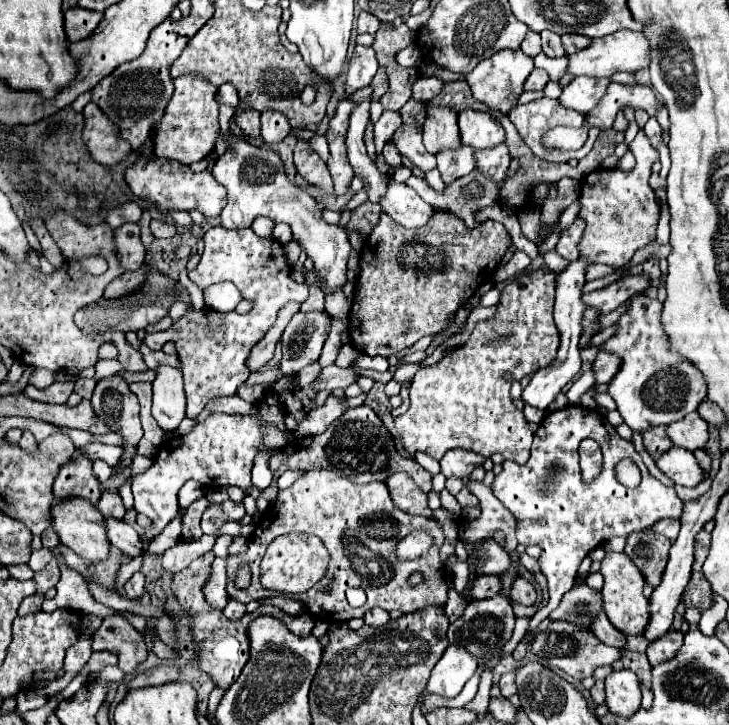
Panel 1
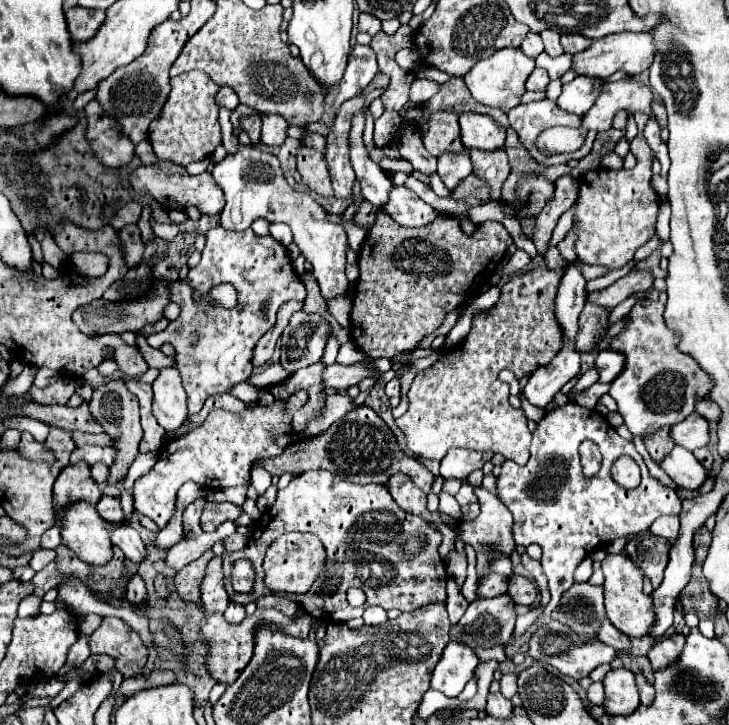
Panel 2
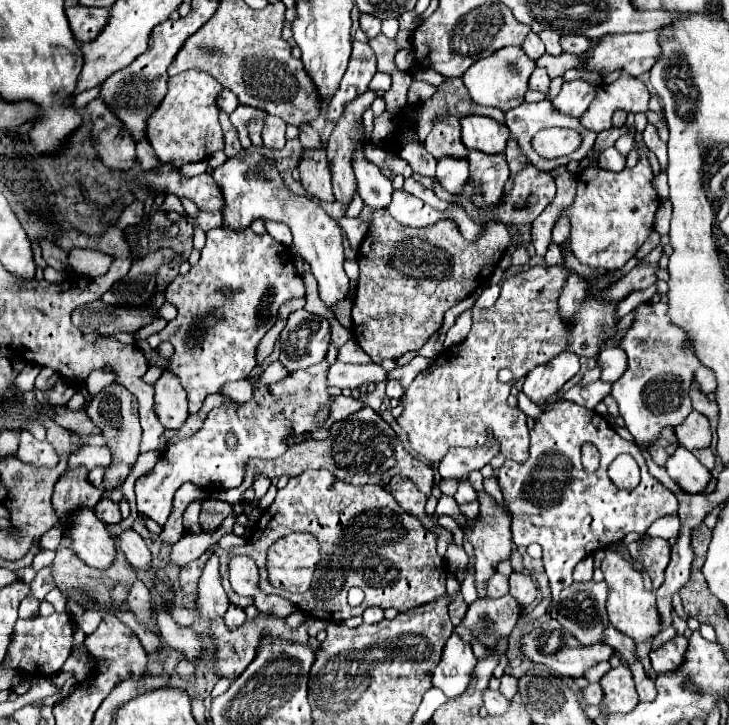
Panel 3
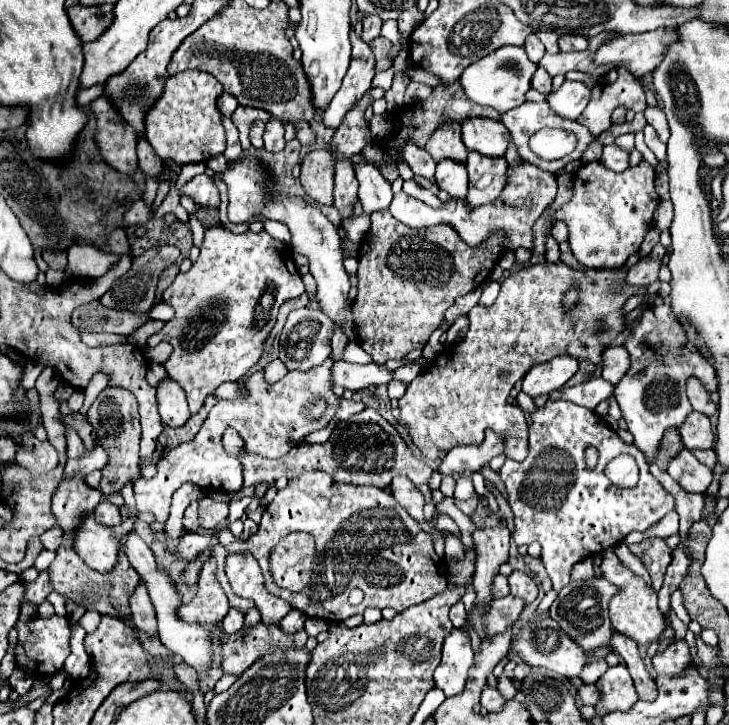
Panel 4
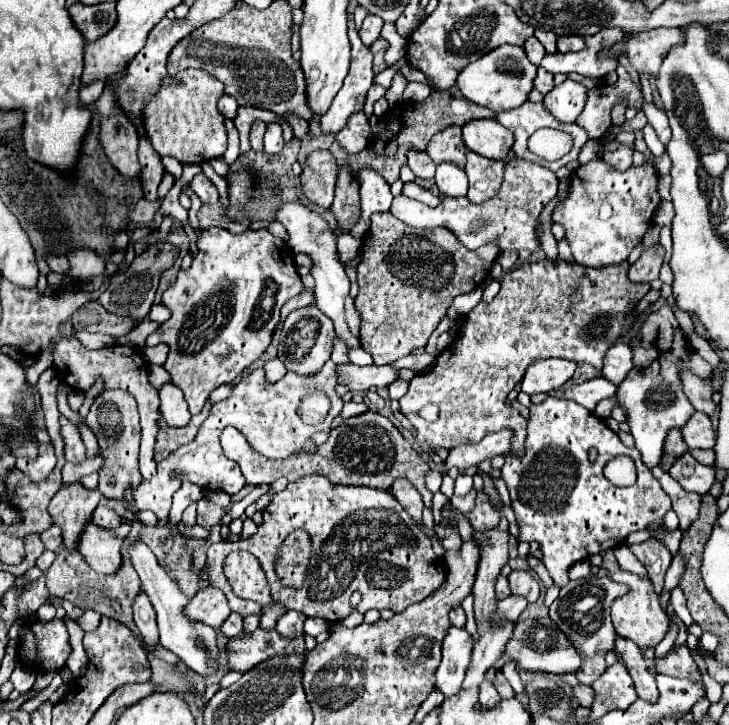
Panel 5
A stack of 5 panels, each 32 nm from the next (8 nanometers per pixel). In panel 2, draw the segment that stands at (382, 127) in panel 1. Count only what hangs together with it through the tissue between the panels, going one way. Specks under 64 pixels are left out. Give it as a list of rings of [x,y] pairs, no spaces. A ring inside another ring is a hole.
[[[384,110],[384,114],[374,122],[374,144],[376,144],[376,148],[382,148],[384,144],[392,142],[394,134],[400,126],[402,126],[400,114]]]

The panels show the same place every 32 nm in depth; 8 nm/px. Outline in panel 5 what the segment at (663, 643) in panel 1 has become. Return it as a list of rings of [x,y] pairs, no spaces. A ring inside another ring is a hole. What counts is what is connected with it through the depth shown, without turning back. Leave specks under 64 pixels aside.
[[[686,644],[672,646],[672,650],[666,656],[654,658],[654,662],[656,662],[658,674],[668,674],[668,676],[674,676],[674,678],[692,678],[692,680],[700,678],[698,666],[692,660]]]

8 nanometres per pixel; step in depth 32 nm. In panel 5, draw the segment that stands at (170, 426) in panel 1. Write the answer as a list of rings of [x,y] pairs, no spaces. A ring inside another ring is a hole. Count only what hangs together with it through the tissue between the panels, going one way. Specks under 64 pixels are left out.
[[[174,382],[162,384],[158,390],[160,394],[160,414],[166,420],[168,426],[186,426],[190,420],[190,412],[186,406],[186,400],[182,398],[182,390],[174,386]]]

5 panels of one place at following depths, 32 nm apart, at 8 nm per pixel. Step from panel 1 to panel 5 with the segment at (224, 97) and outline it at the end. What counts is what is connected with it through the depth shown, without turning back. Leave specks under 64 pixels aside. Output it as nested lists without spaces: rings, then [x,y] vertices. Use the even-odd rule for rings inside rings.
[[[224,94],[220,100],[218,100],[218,110],[224,114],[224,118],[234,118],[236,116],[236,110],[238,110],[238,102],[234,98],[230,98],[228,94]]]

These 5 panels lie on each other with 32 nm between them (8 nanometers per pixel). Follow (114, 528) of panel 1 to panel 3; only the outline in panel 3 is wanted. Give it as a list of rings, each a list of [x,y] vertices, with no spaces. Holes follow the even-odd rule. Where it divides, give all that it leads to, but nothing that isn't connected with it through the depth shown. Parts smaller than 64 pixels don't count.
[[[134,528],[118,532],[114,538],[116,538],[116,546],[126,554],[126,560],[134,568],[146,568],[150,564],[150,550],[146,548],[144,540]]]

